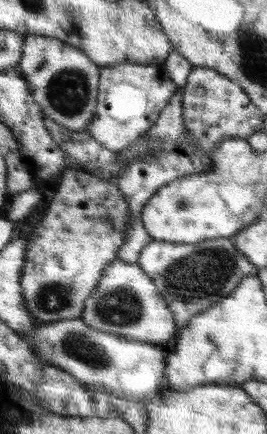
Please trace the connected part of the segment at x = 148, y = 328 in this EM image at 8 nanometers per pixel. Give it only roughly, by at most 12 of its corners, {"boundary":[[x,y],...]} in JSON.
{"boundary":[[114,261],[79,316],[163,344],[177,324],[137,263]]}

